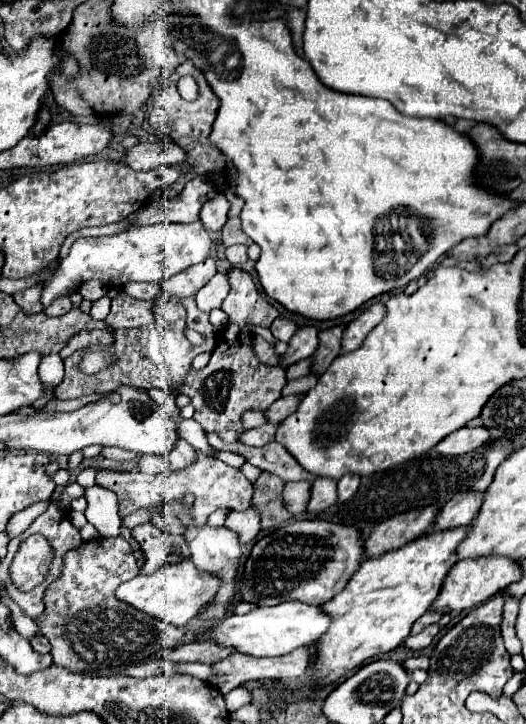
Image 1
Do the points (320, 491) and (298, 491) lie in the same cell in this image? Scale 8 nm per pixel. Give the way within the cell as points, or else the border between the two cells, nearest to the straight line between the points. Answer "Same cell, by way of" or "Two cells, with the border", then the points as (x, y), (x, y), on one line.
Two cells, with the border (306, 511), (307, 504), (309, 503), (312, 482)

